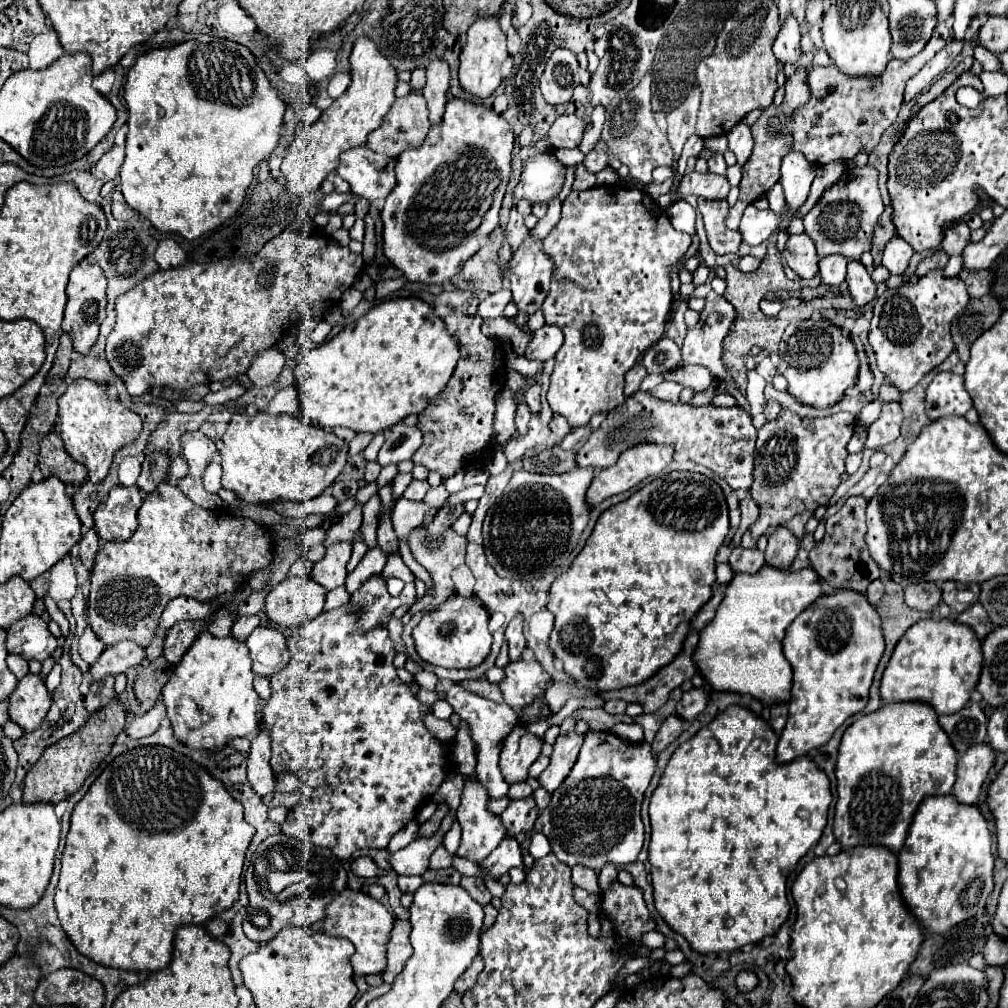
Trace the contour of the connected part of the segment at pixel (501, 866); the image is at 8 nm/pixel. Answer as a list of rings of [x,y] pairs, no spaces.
[[[504,837],[498,845],[498,849],[494,849],[494,853],[490,853],[490,857],[486,857],[484,863],[480,863],[486,873],[490,873],[494,879],[498,879],[500,875],[508,873],[512,867],[524,869],[522,863],[522,851],[520,851],[520,843],[514,837]]]

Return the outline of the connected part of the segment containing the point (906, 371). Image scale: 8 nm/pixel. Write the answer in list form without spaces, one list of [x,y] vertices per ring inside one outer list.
[[[940,269],[902,283],[896,293],[882,293],[874,305],[868,341],[876,353],[878,369],[900,391],[912,389],[926,373],[940,365],[952,351],[950,325],[970,303],[966,283],[960,277],[944,277]]]

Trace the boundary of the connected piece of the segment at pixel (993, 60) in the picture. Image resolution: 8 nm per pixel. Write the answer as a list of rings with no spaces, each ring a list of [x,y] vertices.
[[[972,45],[972,51],[974,51],[974,57],[982,63],[984,71],[998,71],[1000,65],[998,65],[998,57],[994,53],[990,53],[988,49],[984,49],[982,45]]]

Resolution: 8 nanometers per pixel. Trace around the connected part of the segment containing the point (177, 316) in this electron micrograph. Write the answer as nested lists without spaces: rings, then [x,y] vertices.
[[[290,229],[268,241],[254,257],[232,257],[204,265],[186,263],[174,269],[160,269],[118,297],[118,319],[106,341],[106,359],[134,397],[150,387],[168,385],[172,389],[188,389],[196,383],[236,377],[246,373],[254,353],[276,345],[294,325],[308,317],[324,317],[362,269],[362,255],[352,253],[338,241],[326,239],[324,235],[302,237]]]

